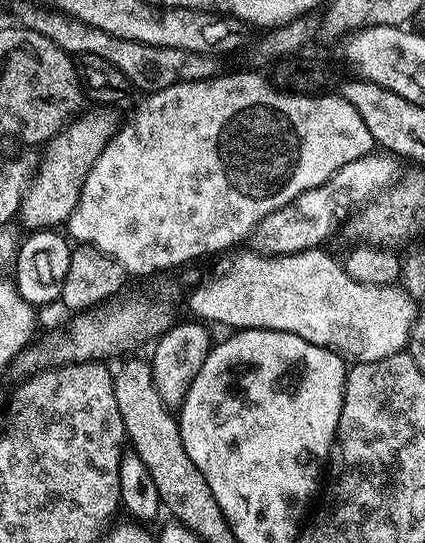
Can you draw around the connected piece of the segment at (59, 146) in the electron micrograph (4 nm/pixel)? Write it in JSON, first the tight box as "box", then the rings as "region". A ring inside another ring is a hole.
{"box":[19,112,117,231],"region":[[[96,112],[81,115],[75,122],[69,123],[60,130],[43,147],[44,164],[29,183],[28,190],[20,205],[19,219],[24,220],[29,231],[47,230],[67,223],[68,217],[78,204],[78,196],[82,192],[82,184],[94,168],[94,160],[102,152],[108,141],[116,134],[117,123],[112,123],[111,113]]]}

